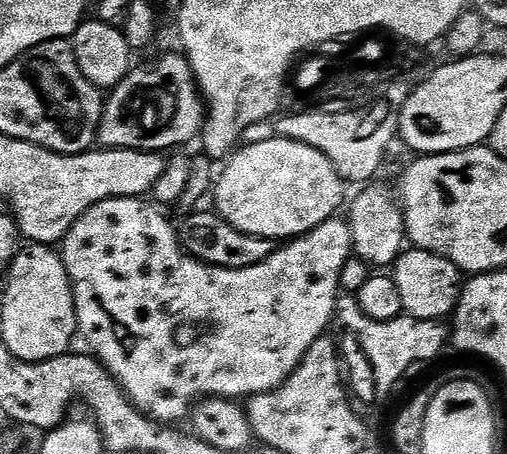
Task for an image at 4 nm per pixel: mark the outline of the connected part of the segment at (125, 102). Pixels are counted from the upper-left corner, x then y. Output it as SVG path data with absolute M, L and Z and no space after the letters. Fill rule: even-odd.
M185 55L162 56L151 68L135 67L115 88L109 89L102 109L102 121L98 127L97 143L102 148L127 148L137 152L169 153L169 148L178 148L189 140L197 141L208 115L204 97L190 69Z

